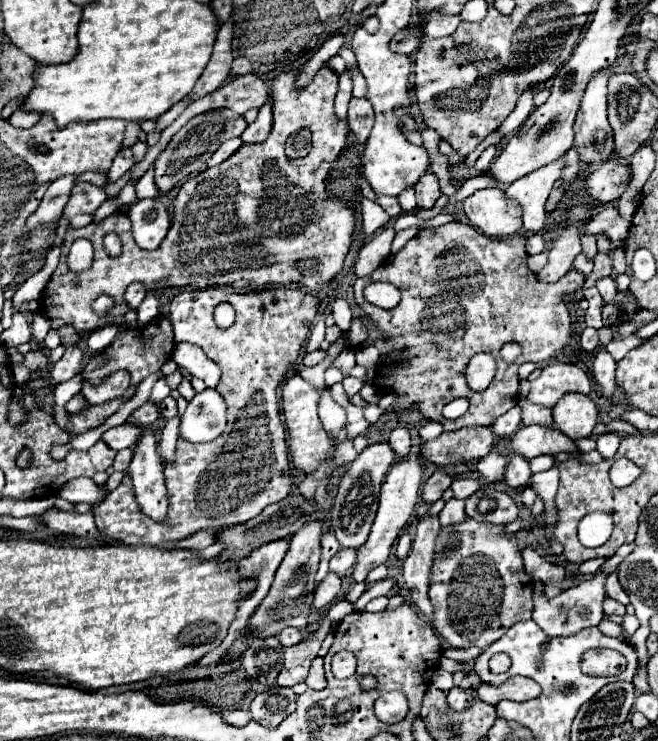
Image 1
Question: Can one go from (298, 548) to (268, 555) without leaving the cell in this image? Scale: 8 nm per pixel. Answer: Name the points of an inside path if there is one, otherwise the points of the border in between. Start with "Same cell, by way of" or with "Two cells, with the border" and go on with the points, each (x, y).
Two cells, with the border (245, 631), (249, 618), (259, 607), (263, 598), (267, 597), (276, 571), (279, 569), (285, 554), (289, 551), (288, 539)

